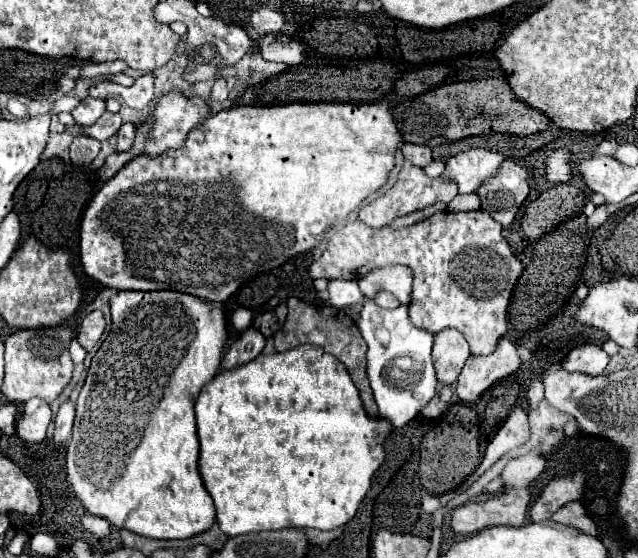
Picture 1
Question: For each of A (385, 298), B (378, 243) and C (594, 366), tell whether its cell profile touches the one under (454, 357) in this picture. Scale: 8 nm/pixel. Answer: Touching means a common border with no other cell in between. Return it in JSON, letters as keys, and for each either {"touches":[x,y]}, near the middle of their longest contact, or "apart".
{"A":"apart","B":{"touches":[460,332]},"C":"apart"}

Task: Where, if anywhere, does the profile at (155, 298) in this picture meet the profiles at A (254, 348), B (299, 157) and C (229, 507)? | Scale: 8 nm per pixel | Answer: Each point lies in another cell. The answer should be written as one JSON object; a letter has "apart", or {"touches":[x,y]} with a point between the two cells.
{"A":{"touches":[222,356]},"B":{"touches":[175,291]},"C":{"touches":[198,446]}}

